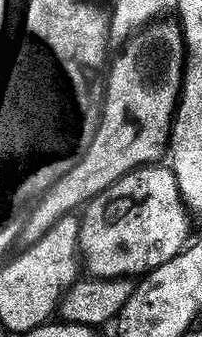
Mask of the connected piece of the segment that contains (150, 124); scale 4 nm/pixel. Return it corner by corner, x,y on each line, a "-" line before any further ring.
162,17
151,22
137,37
125,44
122,56
109,64
104,75
104,94
102,96
102,118
88,145
88,149
60,177
45,195
33,204
34,212
26,224
21,224
20,239
23,244
35,243
60,217
77,212
79,208
96,198
104,189
111,187
120,177
147,163
158,163
167,154
170,142
170,129
174,126
174,112
178,109
178,96
182,93
182,75
186,61
186,41
182,38
182,28
173,18

